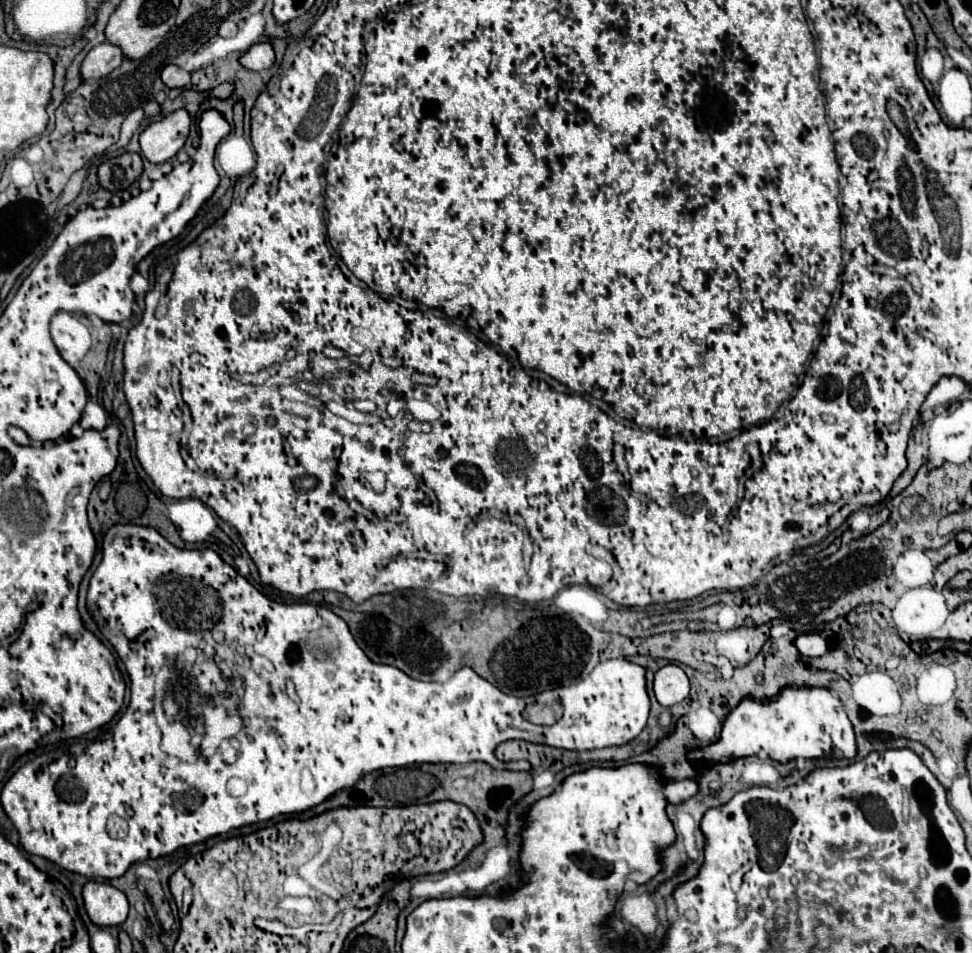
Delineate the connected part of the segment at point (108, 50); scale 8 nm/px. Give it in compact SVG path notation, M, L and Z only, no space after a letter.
M109 43L95 45L83 59L81 63L81 81L91 81L91 79L103 79L109 75L113 69L117 69L123 63L121 49Z

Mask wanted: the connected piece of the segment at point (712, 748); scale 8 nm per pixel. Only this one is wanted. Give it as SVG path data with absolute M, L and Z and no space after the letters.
M783 687L779 689L777 697L771 701L755 701L753 697L743 697L737 707L731 709L731 713L723 721L723 729L719 735L719 741L707 745L707 747L695 747L687 753L687 759L697 769L711 769L719 763L733 763L735 759L759 755L759 751L767 753L777 763L789 763L795 759L853 759L857 755L857 741L853 733L853 725L847 719L843 705L837 695L833 695L825 687Z

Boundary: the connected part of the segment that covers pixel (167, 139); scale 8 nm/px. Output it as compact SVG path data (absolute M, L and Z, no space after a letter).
M185 109L173 111L173 113L165 115L163 119L151 123L139 135L143 155L151 163L169 161L171 157L175 157L175 153L187 141L189 125L191 125L191 119L189 119L189 113Z

